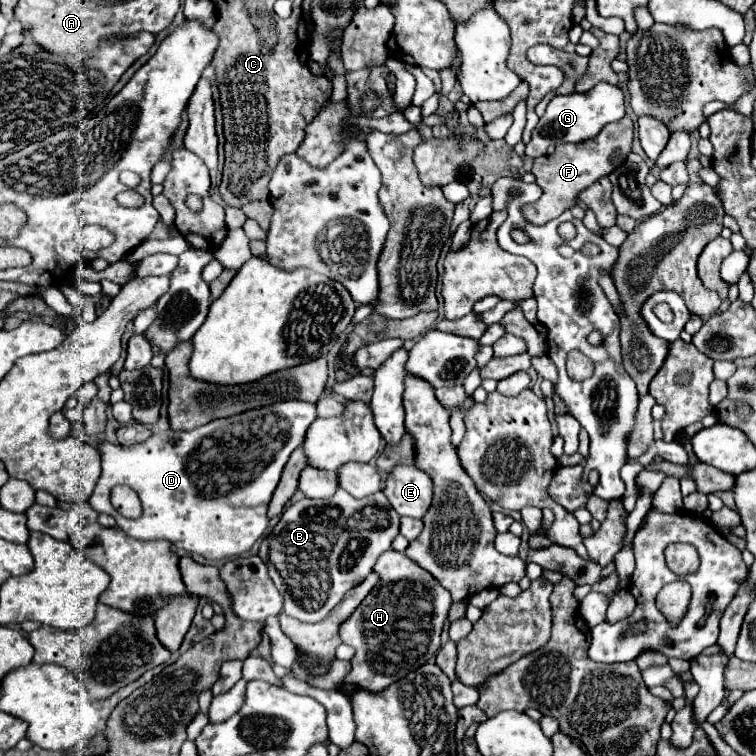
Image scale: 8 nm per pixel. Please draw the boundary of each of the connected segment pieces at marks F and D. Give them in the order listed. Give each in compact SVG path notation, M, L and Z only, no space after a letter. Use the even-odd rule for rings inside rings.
M625 116L615 124L605 125L601 134L595 138L581 144L563 144L563 146L557 146L553 154L535 158L531 172L535 174L535 182L543 188L543 196L537 202L525 204L521 208L525 220L529 224L541 226L561 216L563 210L573 208L577 204L579 192L583 192L595 180L607 176L627 160L627 156L631 154L631 140L633 140L633 122L629 116ZM613 140L615 140L615 146L613 146Z
M287 400L263 408L255 408L251 412L241 412L231 418L213 420L201 428L189 432L159 432L153 434L143 444L135 446L119 446L101 442L101 476L97 486L89 498L91 506L101 514L111 514L117 520L117 526L131 538L153 540L163 538L173 542L177 548L187 550L189 554L199 554L207 560L235 558L251 550L251 546L263 536L269 518L267 504L271 500L273 490L279 484L283 466L287 464L291 452L299 448L305 440L307 428L315 422L317 410L315 404L307 404L301 400ZM115 484L131 486L143 506L143 512L137 520L121 516L109 500L109 492Z

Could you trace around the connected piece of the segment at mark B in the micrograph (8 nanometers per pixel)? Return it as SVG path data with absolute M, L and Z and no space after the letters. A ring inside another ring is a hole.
M339 488L339 492L335 492L331 500L303 498L291 504L283 512L281 520L275 524L271 534L263 538L259 558L265 562L273 584L283 596L283 612L301 622L319 622L341 602L347 590L363 582L365 576L373 572L377 556L391 548L391 542L397 534L399 514L391 508L383 492L357 500L349 492Z

